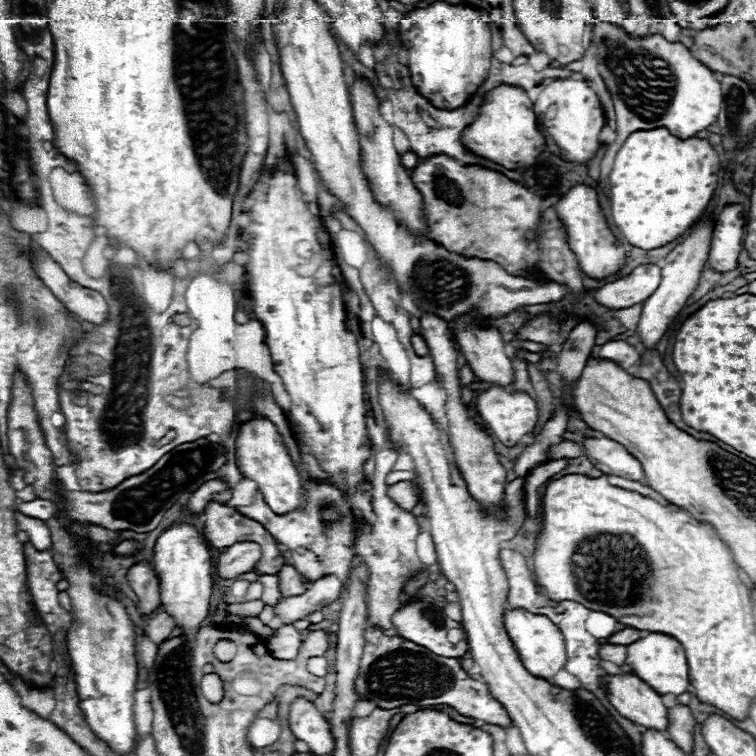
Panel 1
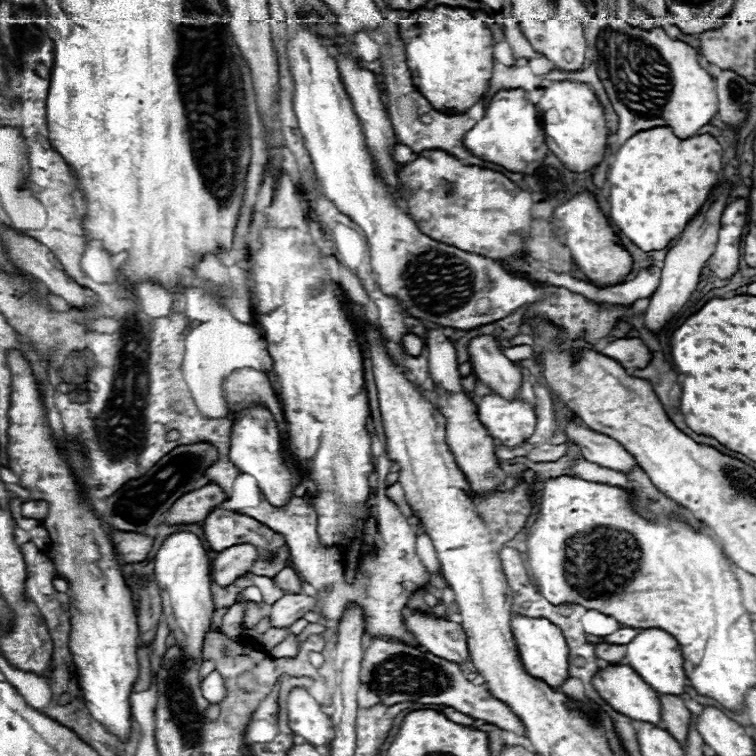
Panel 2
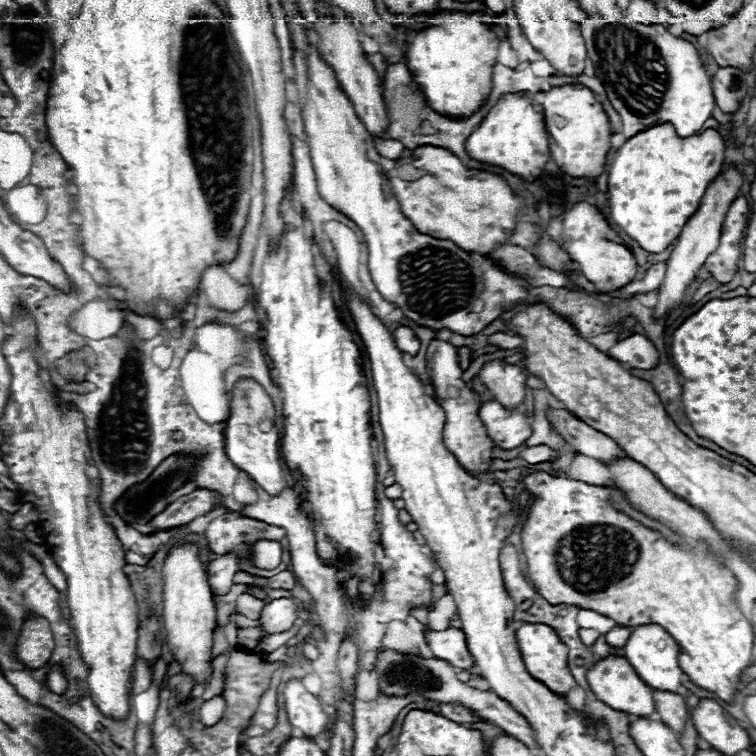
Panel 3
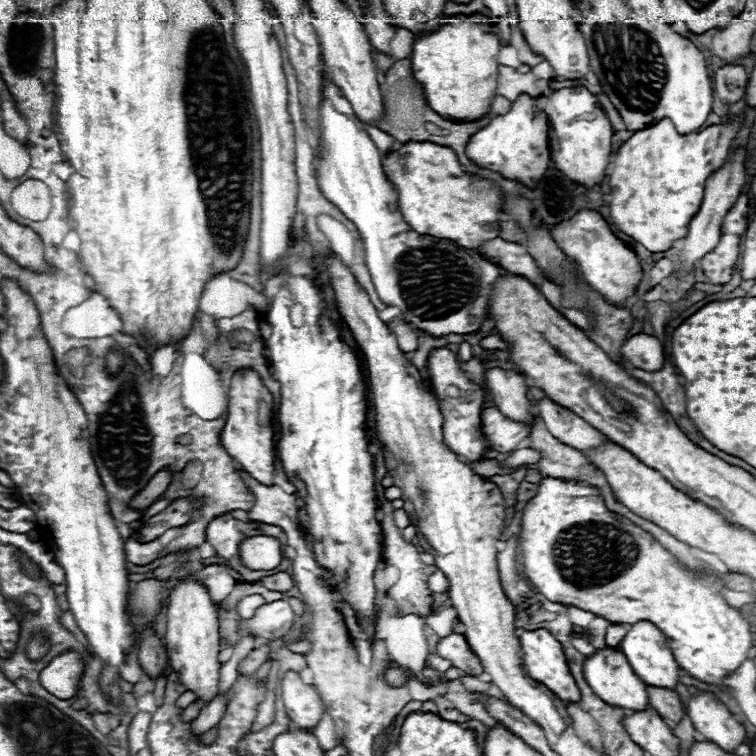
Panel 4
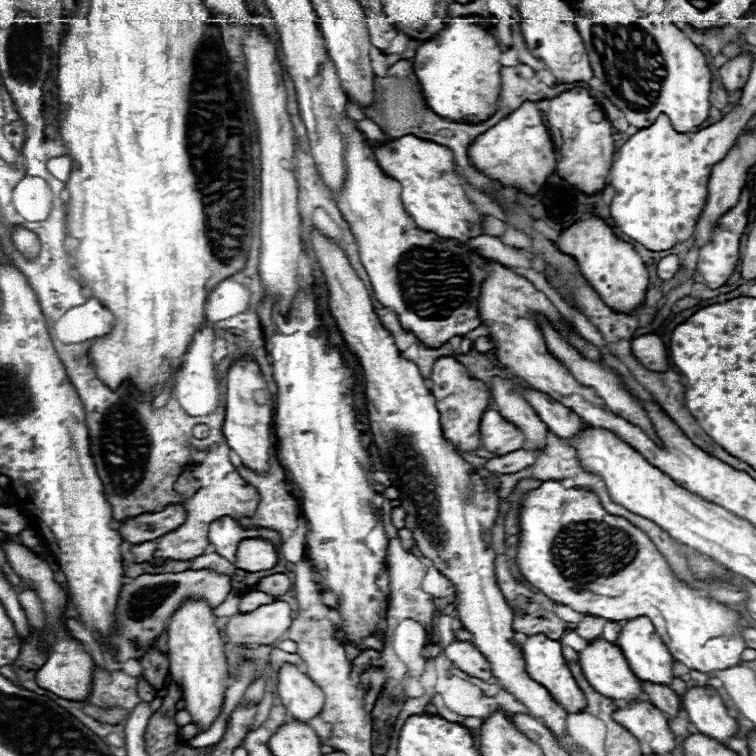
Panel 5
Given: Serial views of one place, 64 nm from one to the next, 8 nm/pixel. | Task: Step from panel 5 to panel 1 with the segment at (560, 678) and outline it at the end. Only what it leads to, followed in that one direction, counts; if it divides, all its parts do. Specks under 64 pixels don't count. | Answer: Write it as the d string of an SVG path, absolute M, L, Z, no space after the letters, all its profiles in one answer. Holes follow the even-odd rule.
M522 608L506 610L504 612L504 628L512 644L516 646L516 652L524 664L524 668L538 678L550 680L566 662L566 650L564 650L564 636L562 632L546 618L540 614L530 614Z

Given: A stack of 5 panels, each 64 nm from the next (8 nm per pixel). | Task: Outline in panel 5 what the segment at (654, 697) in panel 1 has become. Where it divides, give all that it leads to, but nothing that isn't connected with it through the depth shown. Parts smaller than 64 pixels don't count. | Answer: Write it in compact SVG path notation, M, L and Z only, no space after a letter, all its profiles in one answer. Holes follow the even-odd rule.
M606 640L588 642L588 646L580 652L580 666L588 684L598 694L614 702L636 702L644 698L640 680L632 676L632 670L628 668L628 662L616 644Z

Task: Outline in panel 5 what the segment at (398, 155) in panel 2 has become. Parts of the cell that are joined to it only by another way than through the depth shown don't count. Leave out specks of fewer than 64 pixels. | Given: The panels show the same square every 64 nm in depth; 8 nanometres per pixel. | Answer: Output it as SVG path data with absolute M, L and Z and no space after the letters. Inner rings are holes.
M370 118L360 120L360 122L358 122L358 128L360 128L372 142L376 142L376 144L386 144L386 142L390 142L390 138L388 138Z

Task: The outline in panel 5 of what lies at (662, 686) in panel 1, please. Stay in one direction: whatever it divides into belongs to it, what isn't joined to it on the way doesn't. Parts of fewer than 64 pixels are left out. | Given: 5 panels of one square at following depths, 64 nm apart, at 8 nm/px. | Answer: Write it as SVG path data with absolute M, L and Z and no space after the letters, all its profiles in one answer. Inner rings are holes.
M646 616L628 620L616 644L624 652L632 672L642 682L664 684L664 686L672 684L674 658L668 652L666 644L656 634L654 624Z

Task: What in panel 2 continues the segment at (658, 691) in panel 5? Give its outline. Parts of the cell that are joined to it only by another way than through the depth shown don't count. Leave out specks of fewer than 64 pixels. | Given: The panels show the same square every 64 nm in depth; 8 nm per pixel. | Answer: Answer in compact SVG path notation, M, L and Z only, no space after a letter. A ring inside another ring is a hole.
M660 696L662 702L662 724L664 730L668 730L682 746L686 744L688 730L692 724L692 714L686 708L684 700L678 696Z

